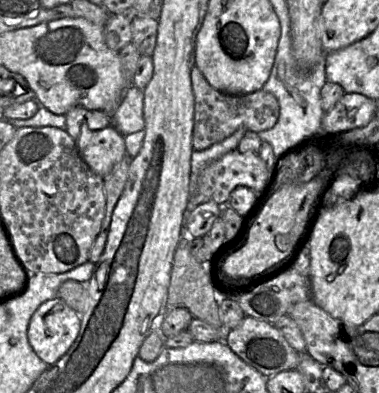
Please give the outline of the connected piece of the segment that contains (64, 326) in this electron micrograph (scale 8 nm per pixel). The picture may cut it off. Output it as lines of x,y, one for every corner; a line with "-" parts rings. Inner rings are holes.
61,298
43,302
33,313
27,337
36,355
46,364
55,364
76,340
81,316

